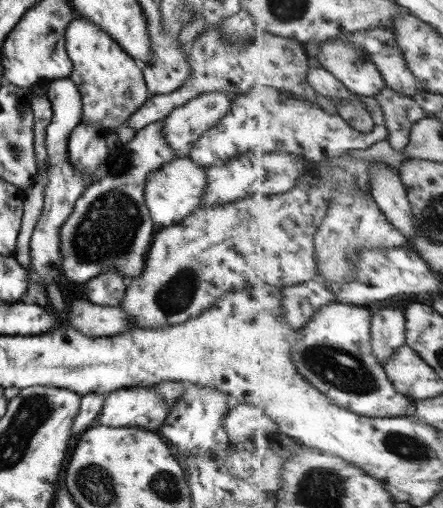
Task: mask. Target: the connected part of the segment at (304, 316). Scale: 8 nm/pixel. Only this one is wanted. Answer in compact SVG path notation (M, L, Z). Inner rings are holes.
M299 284L291 287L284 287L283 296L283 316L287 317L286 322L291 327L301 330L315 313L325 305L337 302L334 293L327 287L323 289L311 289L309 285Z

